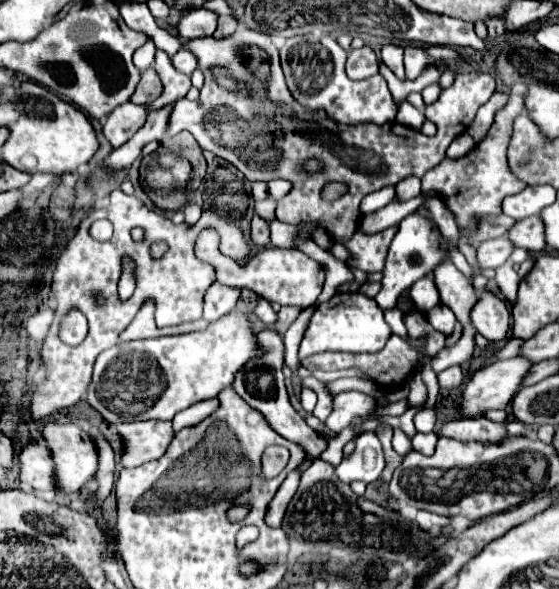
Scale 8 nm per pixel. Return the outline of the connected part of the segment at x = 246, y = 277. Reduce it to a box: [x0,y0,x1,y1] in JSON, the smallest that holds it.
[211,247,321,307]

